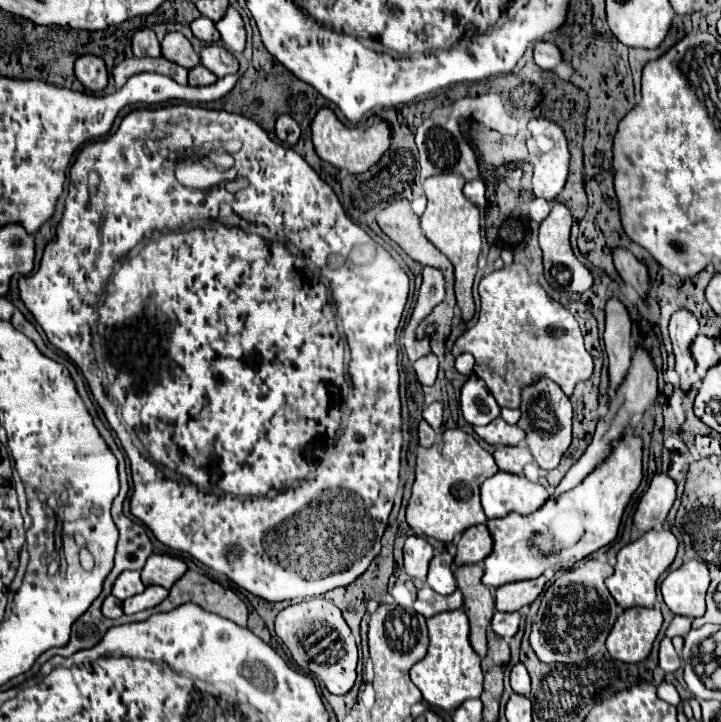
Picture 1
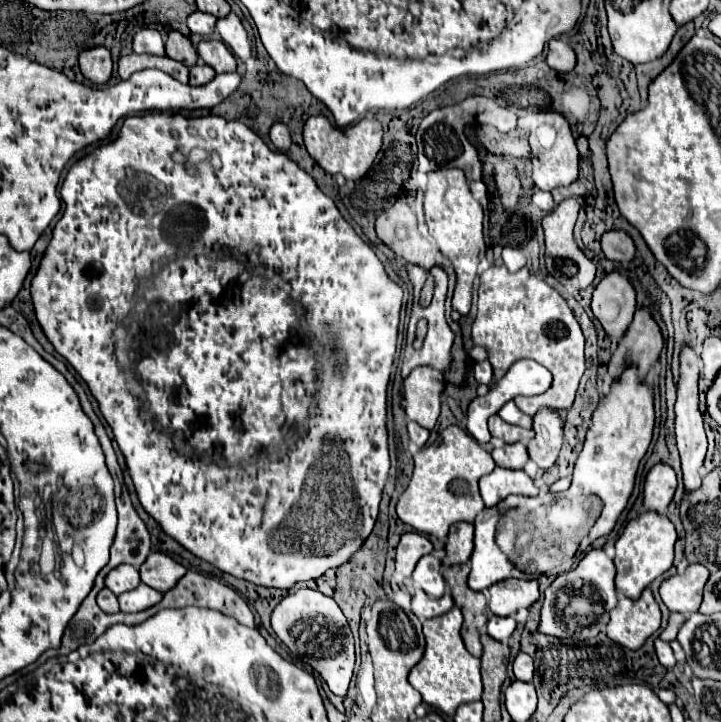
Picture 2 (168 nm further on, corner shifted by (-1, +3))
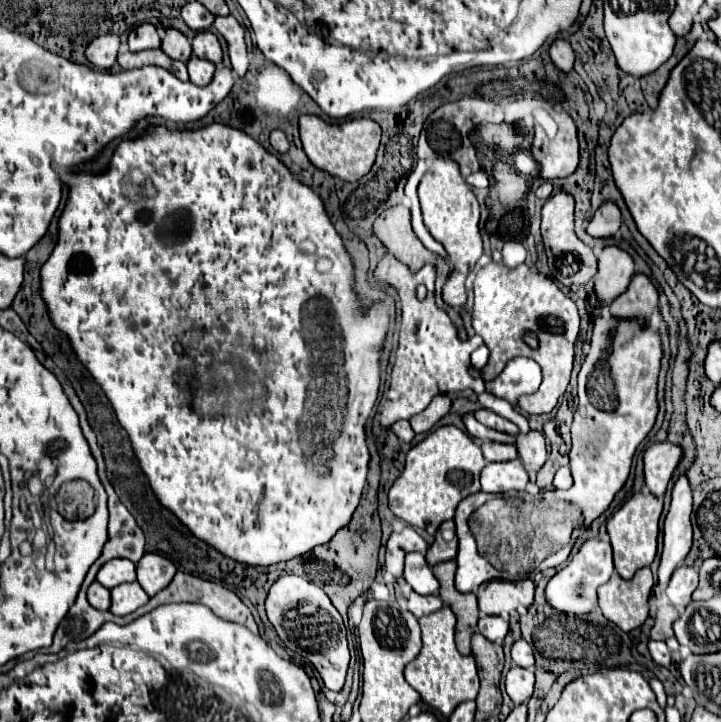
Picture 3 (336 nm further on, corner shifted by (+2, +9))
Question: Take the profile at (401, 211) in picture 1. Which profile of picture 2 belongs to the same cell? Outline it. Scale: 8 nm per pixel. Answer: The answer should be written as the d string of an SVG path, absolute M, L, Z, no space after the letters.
M395 203L389 211L377 217L377 237L407 263L431 269L435 265L449 269L449 261L441 251L427 241L417 229L417 217L407 203Z

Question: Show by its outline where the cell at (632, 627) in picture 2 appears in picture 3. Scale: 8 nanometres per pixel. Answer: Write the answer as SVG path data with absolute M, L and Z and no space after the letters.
M648 567L638 571L630 581L620 579L618 573L600 587L598 603L608 621L622 631L638 629L648 619L648 601L654 585L654 575Z

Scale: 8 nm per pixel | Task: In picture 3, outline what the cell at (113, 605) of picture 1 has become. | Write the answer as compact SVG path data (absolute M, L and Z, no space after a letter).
M94 581L88 589L88 601L96 609L110 609L110 591L104 589L98 581Z

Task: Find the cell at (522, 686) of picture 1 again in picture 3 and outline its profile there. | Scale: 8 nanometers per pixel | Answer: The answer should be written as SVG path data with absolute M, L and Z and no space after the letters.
M520 639L512 645L512 661L518 665L518 667L524 667L524 669L532 669L534 667L534 653L532 653L532 647Z

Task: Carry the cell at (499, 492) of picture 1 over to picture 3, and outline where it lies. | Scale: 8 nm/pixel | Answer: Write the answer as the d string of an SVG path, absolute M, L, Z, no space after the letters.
M520 459L504 463L488 463L480 475L484 493L524 491L528 485L528 473Z

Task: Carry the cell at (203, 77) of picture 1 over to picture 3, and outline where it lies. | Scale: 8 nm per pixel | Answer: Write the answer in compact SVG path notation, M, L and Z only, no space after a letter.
M192 55L186 65L188 65L190 81L196 83L196 85L200 85L200 87L206 85L206 83L212 79L214 69L216 69L216 65L208 63L208 59L200 59L200 57L196 57L196 55Z

